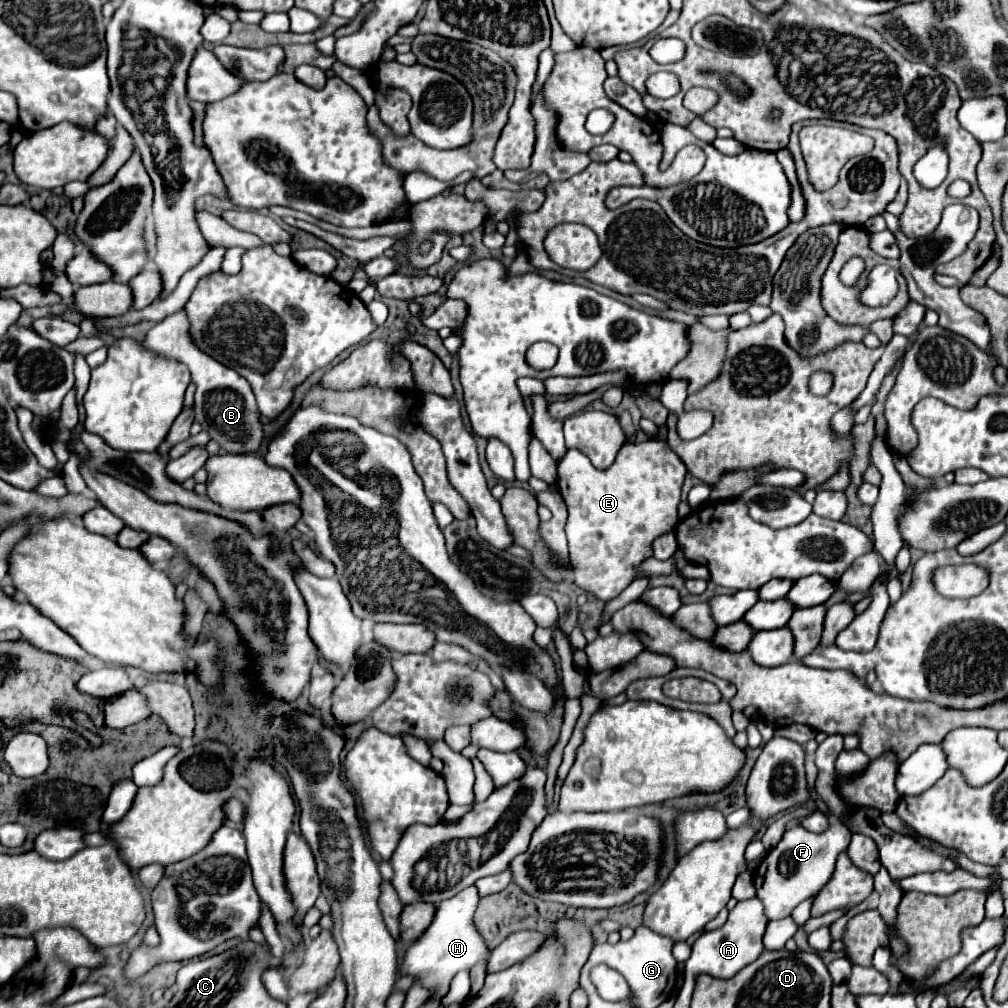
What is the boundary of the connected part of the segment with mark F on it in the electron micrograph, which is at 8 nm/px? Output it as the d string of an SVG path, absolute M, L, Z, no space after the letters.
M810 758L805 762L806 777L808 789L811 799L817 806L817 810L828 815L828 830L814 834L804 830L802 826L794 826L788 828L782 836L782 840L768 852L768 856L764 858L764 862L754 870L754 886L758 892L758 898L762 900L766 914L770 920L780 920L792 914L792 910L804 902L806 898L814 896L816 892L820 892L820 888L830 880L832 872L834 872L834 864L840 852L844 852L850 844L850 830L828 810L826 804L818 798L815 787L813 786L813 778L817 777L818 769L814 761Z

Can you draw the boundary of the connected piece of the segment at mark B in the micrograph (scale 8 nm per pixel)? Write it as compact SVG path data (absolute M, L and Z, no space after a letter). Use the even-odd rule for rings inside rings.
M182 308L180 312L158 322L148 332L148 336L144 338L142 344L164 356L176 358L178 362L184 362L188 366L188 370L192 374L192 382L196 384L196 398L194 398L196 422L200 422L202 428L206 432L210 432L212 440L220 442L220 446L226 448L228 452L236 452L236 454L254 452L262 444L264 434L262 434L262 424L258 420L258 406L256 406L250 384L240 374L236 374L234 370L216 362L210 354L200 350L194 344L188 324L190 324L190 320L186 316L186 310ZM210 394L214 394L214 396L218 394L218 398L210 398Z

